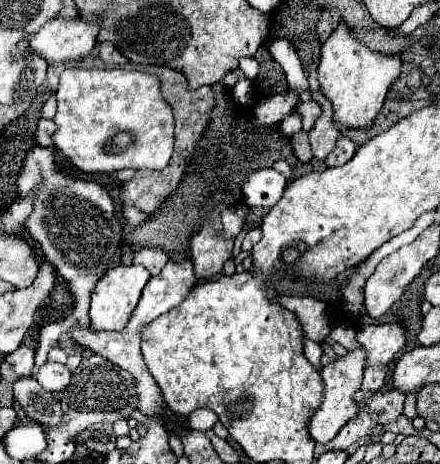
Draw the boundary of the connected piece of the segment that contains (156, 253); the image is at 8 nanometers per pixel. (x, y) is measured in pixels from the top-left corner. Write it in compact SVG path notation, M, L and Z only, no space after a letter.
M141 248L133 260L133 264L143 264L153 276L157 276L167 262L169 262L169 254L161 248Z

